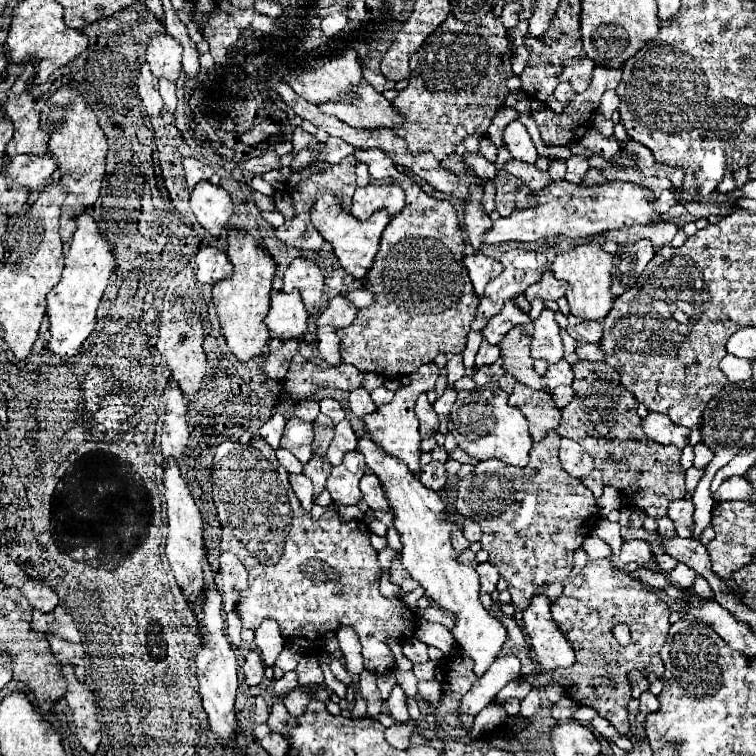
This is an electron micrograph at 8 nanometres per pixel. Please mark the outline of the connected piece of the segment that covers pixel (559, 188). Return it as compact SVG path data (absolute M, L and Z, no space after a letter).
M562 180L546 186L540 192L534 192L534 196L538 196L538 208L514 210L512 216L498 218L494 222L494 228L486 232L484 244L500 244L508 240L536 242L540 238L552 236L590 238L614 228L660 222L658 214L652 210L654 198L648 198L650 192L630 182L606 182L602 186L586 188L582 184L570 184Z

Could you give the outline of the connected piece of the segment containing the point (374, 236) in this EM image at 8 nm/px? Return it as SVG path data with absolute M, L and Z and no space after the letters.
M334 210L334 216L312 216L312 224L314 228L322 234L322 238L326 242L332 244L332 250L340 262L340 266L354 278L362 280L366 276L366 272L372 268L372 260L378 252L378 244L380 244L380 236L382 230L386 228L386 224L390 222L388 212L374 212L374 216L370 216L368 220L358 220L354 218L350 212L346 210Z

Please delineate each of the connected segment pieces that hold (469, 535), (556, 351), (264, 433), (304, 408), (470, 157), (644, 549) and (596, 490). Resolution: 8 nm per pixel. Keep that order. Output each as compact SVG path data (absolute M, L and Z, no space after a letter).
M466 518L466 520L464 520L462 532L464 532L464 538L466 538L466 540L470 540L470 542L476 542L476 540L480 540L480 536L482 536L482 532L480 532L480 526L478 526L474 520L470 520L470 518Z
M544 308L540 318L534 322L534 336L532 336L532 356L544 358L550 364L556 364L564 356L564 346L560 338L560 326L554 320L554 312L550 308Z
M274 410L272 418L260 428L260 436L274 448L278 450L280 448L280 438L284 434L284 426L286 426L286 418Z
M304 400L302 404L298 404L294 408L294 416L302 418L302 420L308 420L308 422L314 422L316 416L318 416L318 412L320 412L320 408L318 408L316 400Z
M466 152L464 160L484 180L492 180L496 176L496 172L498 172L498 168L492 162L488 162L480 152Z
M630 540L622 542L620 548L620 560L622 562L638 562L638 564L650 564L654 560L650 544L646 540Z
M592 470L586 478L582 478L582 484L584 484L596 498L600 498L600 494L602 494L602 474L600 474L598 470Z

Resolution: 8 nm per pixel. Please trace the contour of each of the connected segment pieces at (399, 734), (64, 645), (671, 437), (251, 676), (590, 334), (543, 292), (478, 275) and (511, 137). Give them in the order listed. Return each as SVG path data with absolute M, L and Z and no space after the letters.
M408 722L408 724L394 724L394 726L390 726L388 730L386 730L386 742L388 744L392 744L394 748L398 748L398 750L406 750L406 748L410 748L412 744L410 744L410 734L412 734L412 730L414 730L414 724L412 722Z
M56 634L48 636L48 642L50 642L50 648L52 648L54 656L58 658L58 662L60 664L72 664L78 680L84 682L86 670L88 670L88 662L86 662L86 650L82 648L82 644L76 644L76 642L70 642L70 640L62 640Z
M650 412L648 418L644 418L642 424L646 436L658 444L674 444L678 448L684 448L688 444L688 436L690 436L690 428L682 428L676 426L666 414L656 414Z
M248 652L246 654L244 676L246 676L246 684L248 686L254 686L254 684L262 682L262 678L264 678L264 662L262 662L258 652Z
M584 320L580 324L568 326L568 334L576 340L576 342L592 342L598 344L602 340L602 322L592 322L592 320Z
M548 270L546 276L542 276L542 280L538 284L532 284L524 296L526 300L534 300L534 298L542 298L542 300L558 300L560 296L564 296L566 290L566 282L554 278L554 274Z
M480 252L472 254L472 256L464 256L464 264L468 268L468 276L472 280L472 286L474 286L474 292L478 296L482 296L484 292L484 286L502 272L502 264L496 262L494 258L490 256L484 256Z
M518 120L510 122L504 128L504 144L508 146L508 150L510 150L510 154L512 154L514 160L528 162L528 164L534 164L538 160L536 146L534 146L530 134L526 132L524 124L518 122Z

